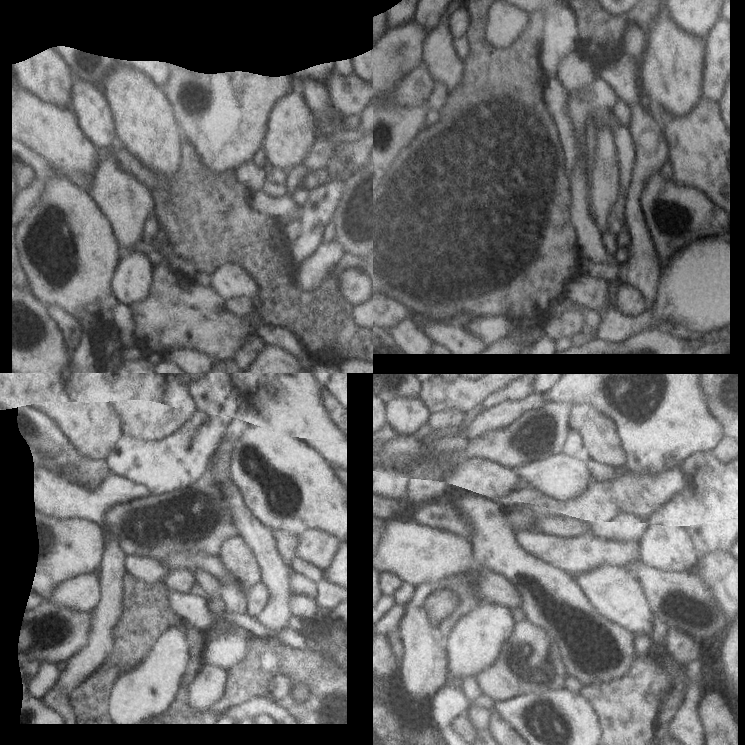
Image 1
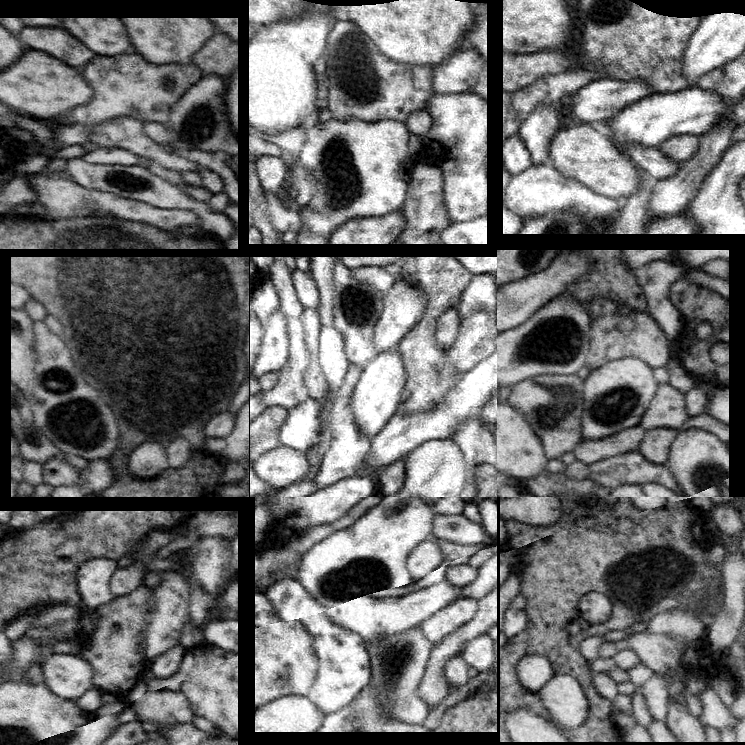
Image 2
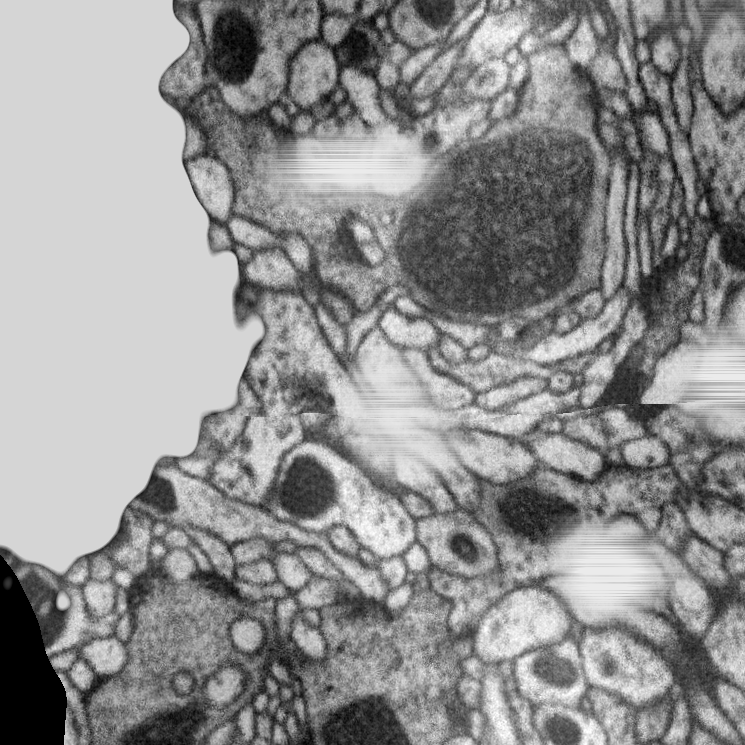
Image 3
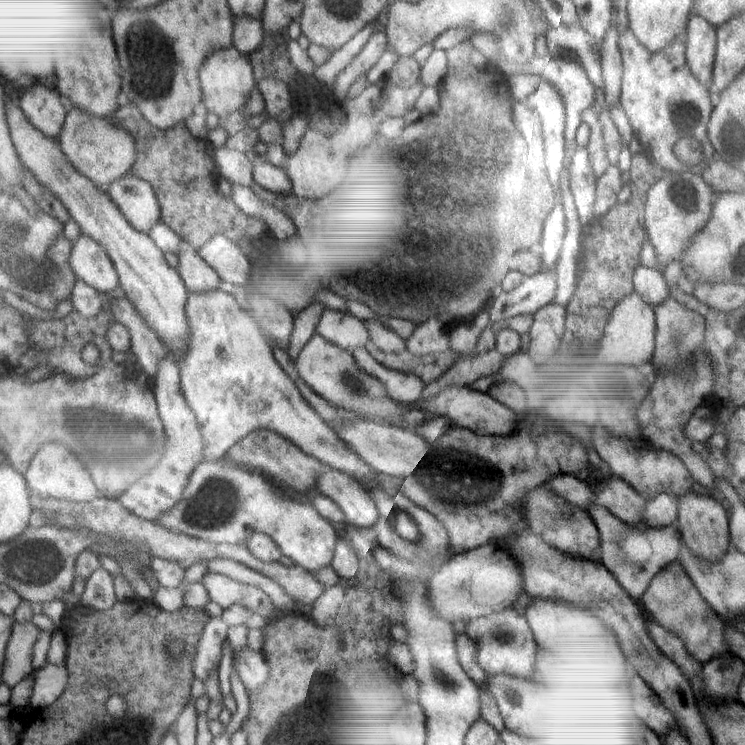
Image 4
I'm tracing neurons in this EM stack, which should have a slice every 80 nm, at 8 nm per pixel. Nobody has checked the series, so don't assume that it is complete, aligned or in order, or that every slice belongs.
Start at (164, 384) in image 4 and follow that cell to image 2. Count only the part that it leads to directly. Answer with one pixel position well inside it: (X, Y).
(372, 618)

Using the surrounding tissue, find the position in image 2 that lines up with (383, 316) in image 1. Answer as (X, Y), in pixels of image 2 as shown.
(234, 423)

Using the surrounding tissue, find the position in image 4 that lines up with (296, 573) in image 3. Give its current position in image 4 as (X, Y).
(223, 587)

